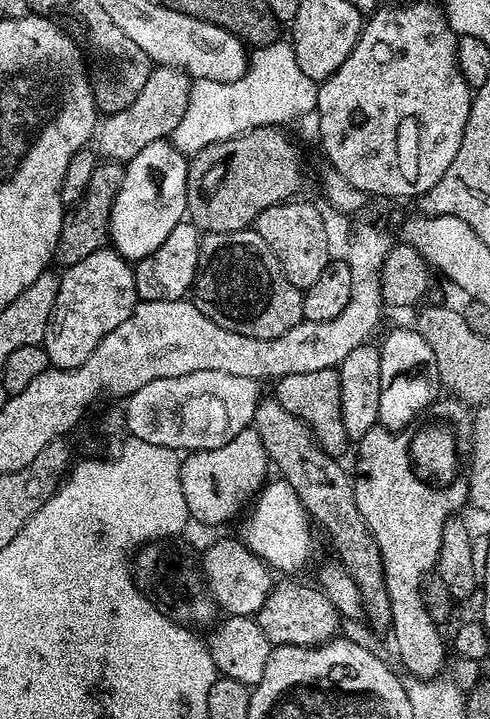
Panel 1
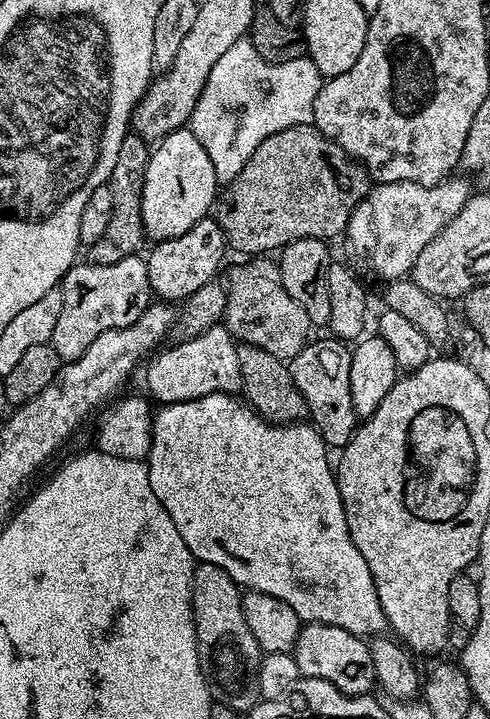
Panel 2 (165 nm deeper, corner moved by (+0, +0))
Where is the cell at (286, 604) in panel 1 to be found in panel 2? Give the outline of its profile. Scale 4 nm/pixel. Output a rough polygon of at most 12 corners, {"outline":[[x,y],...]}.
{"outline":[[308,622],[291,653],[301,677],[348,696],[377,687],[369,641]]}

